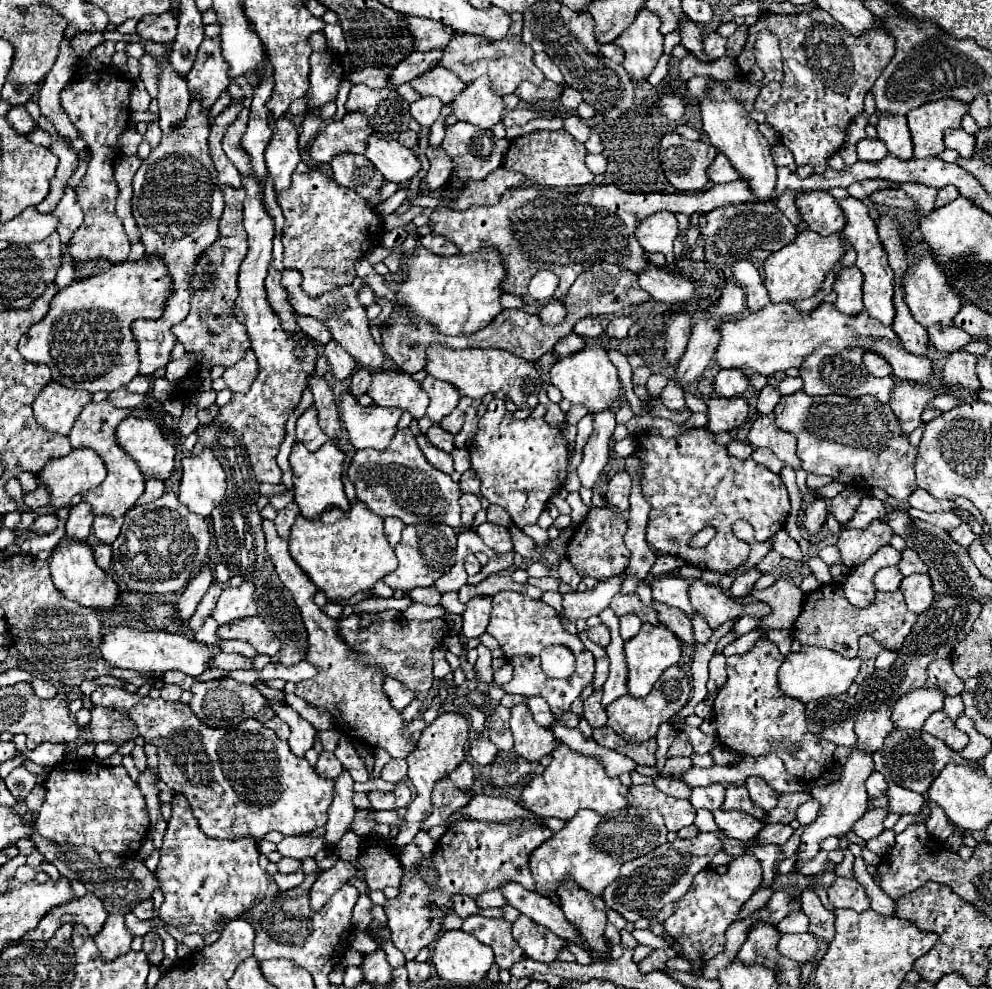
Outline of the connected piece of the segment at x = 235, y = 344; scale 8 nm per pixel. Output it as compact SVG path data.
M222 186L226 206L220 218L220 238L194 262L194 274L190 276L192 286L192 298L190 298L190 314L176 326L172 326L172 334L178 338L178 342L184 344L186 356L192 364L196 364L194 370L190 370L178 384L176 384L176 396L178 398L192 398L194 392L198 392L200 384L200 370L204 366L232 366L240 358L244 358L248 346L248 334L244 334L244 326L234 316L234 300L238 294L236 278L240 270L240 262L246 258L248 242L246 232L242 226L242 202L244 202L244 188L230 188Z

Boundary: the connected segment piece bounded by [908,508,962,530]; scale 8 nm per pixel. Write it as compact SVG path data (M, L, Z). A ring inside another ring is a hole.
M910 508L908 512L910 512L910 516L920 518L924 522L930 522L932 526L942 528L942 530L954 530L954 528L958 528L962 524L962 520L956 514L952 514L952 512L932 512L932 514L928 514L928 512L914 510L914 508Z

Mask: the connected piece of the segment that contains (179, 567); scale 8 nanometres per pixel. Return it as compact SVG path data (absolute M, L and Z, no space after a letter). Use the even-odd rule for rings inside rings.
M164 494L152 504L134 506L124 516L120 536L112 548L112 570L128 590L138 594L176 594L180 592L206 564L210 532L206 518L188 512L176 494Z

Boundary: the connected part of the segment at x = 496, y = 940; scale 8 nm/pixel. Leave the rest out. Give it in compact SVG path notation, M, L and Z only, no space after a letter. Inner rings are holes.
M474 914L464 920L462 930L490 946L496 954L496 964L500 968L510 968L520 960L520 946L512 938L512 924L508 920L484 918Z

